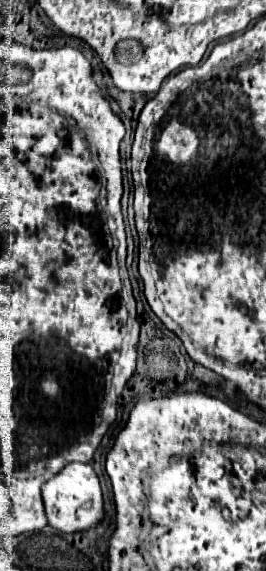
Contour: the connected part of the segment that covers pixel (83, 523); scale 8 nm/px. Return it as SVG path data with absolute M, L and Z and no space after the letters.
M82 462L68 464L58 476L54 476L50 482L44 484L42 498L44 498L50 526L60 532L66 532L66 534L84 532L84 530L96 528L102 522L102 516L104 516L102 490L100 490L99 478L90 464L82 464Z

